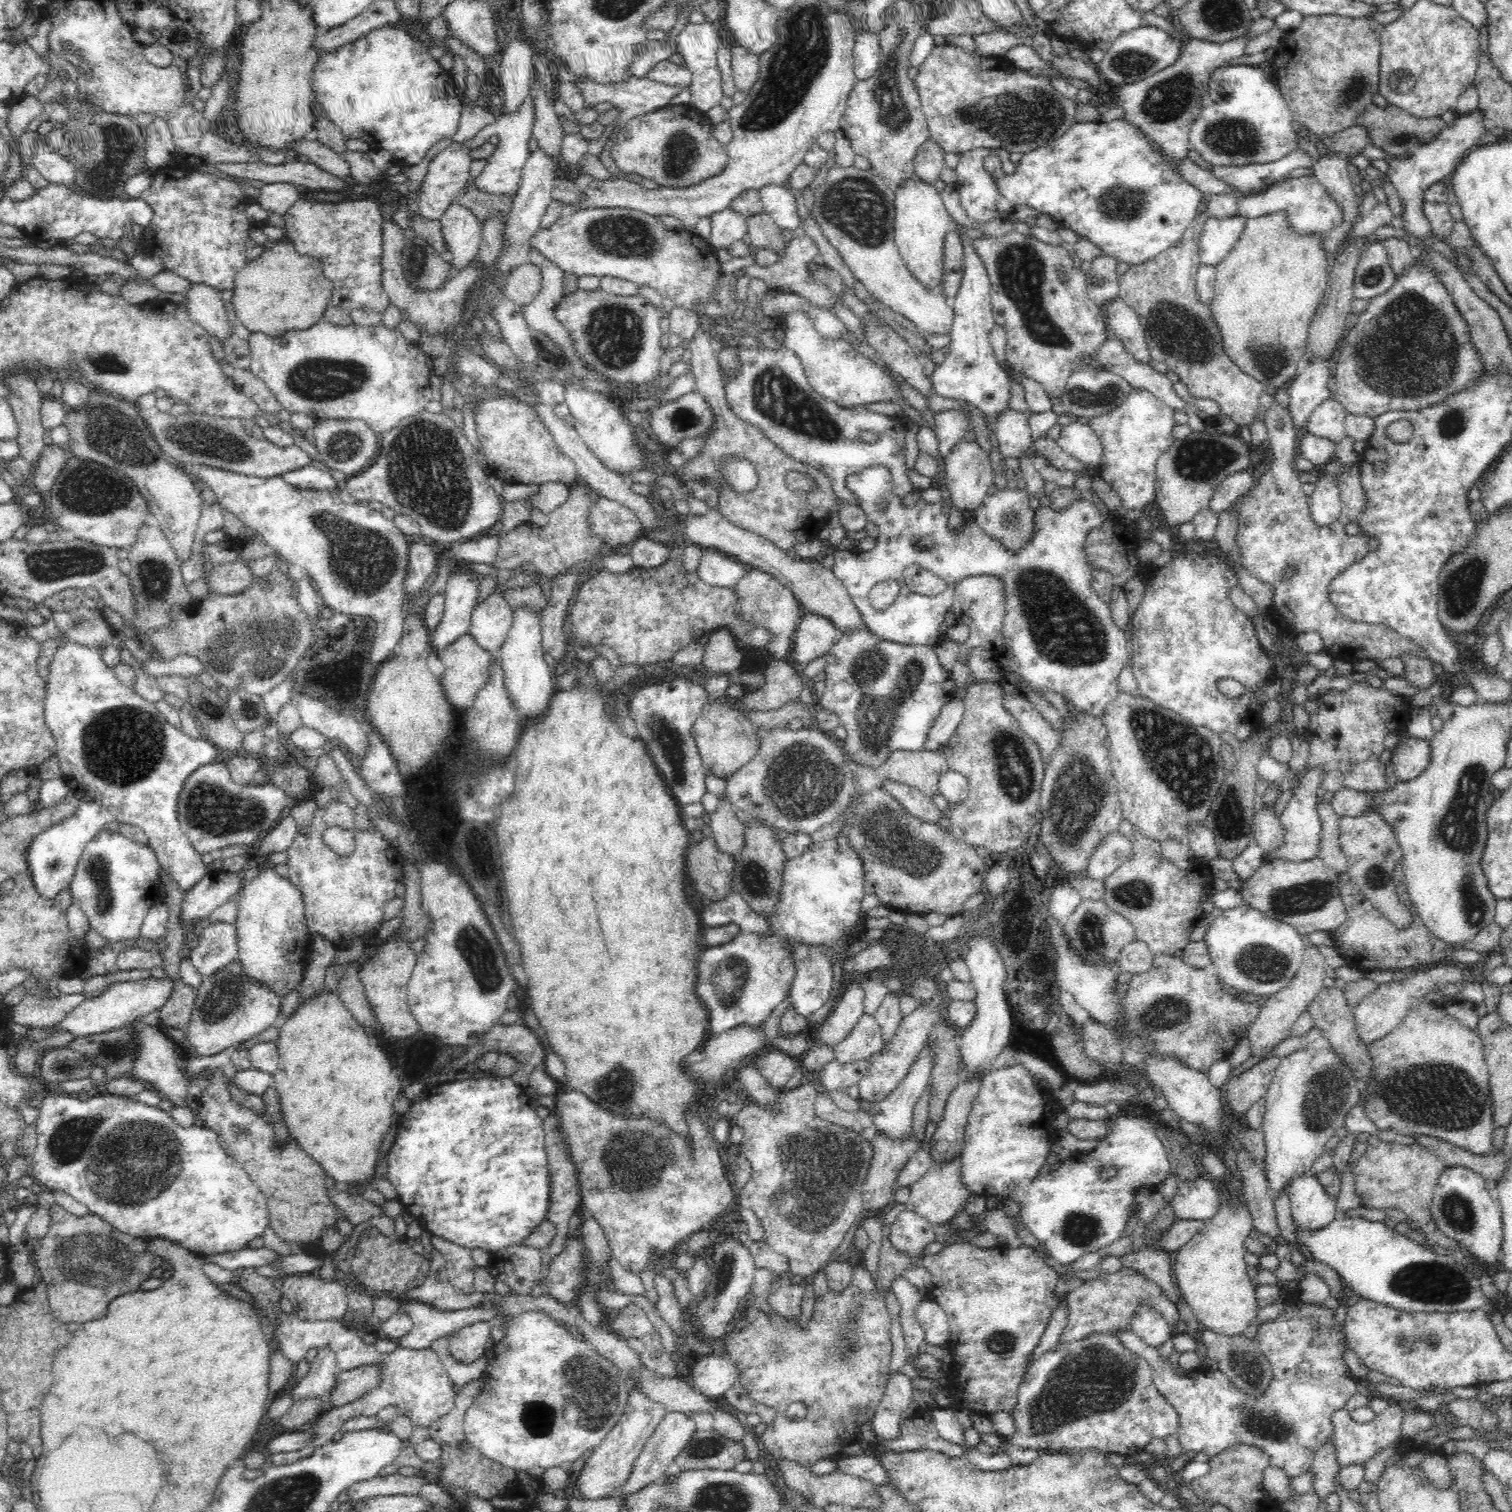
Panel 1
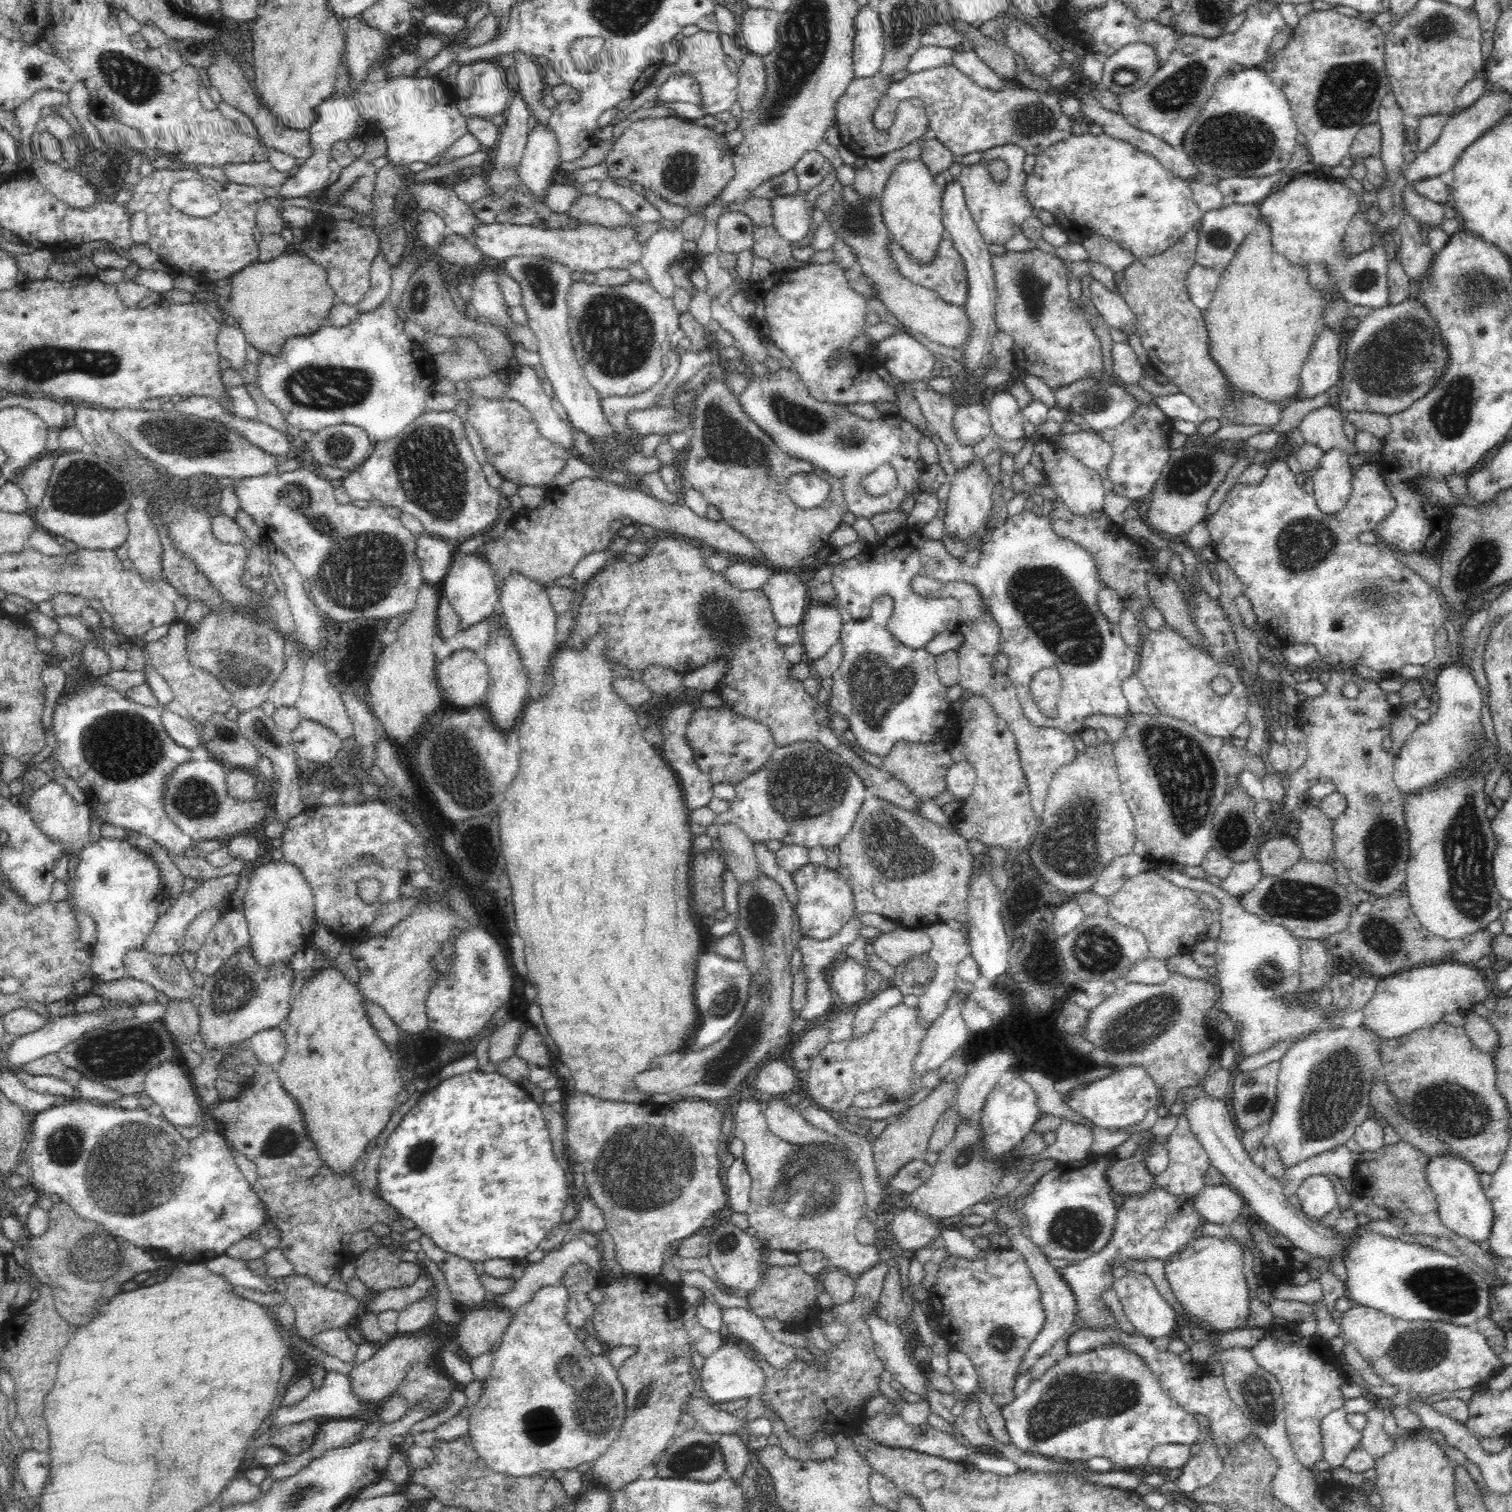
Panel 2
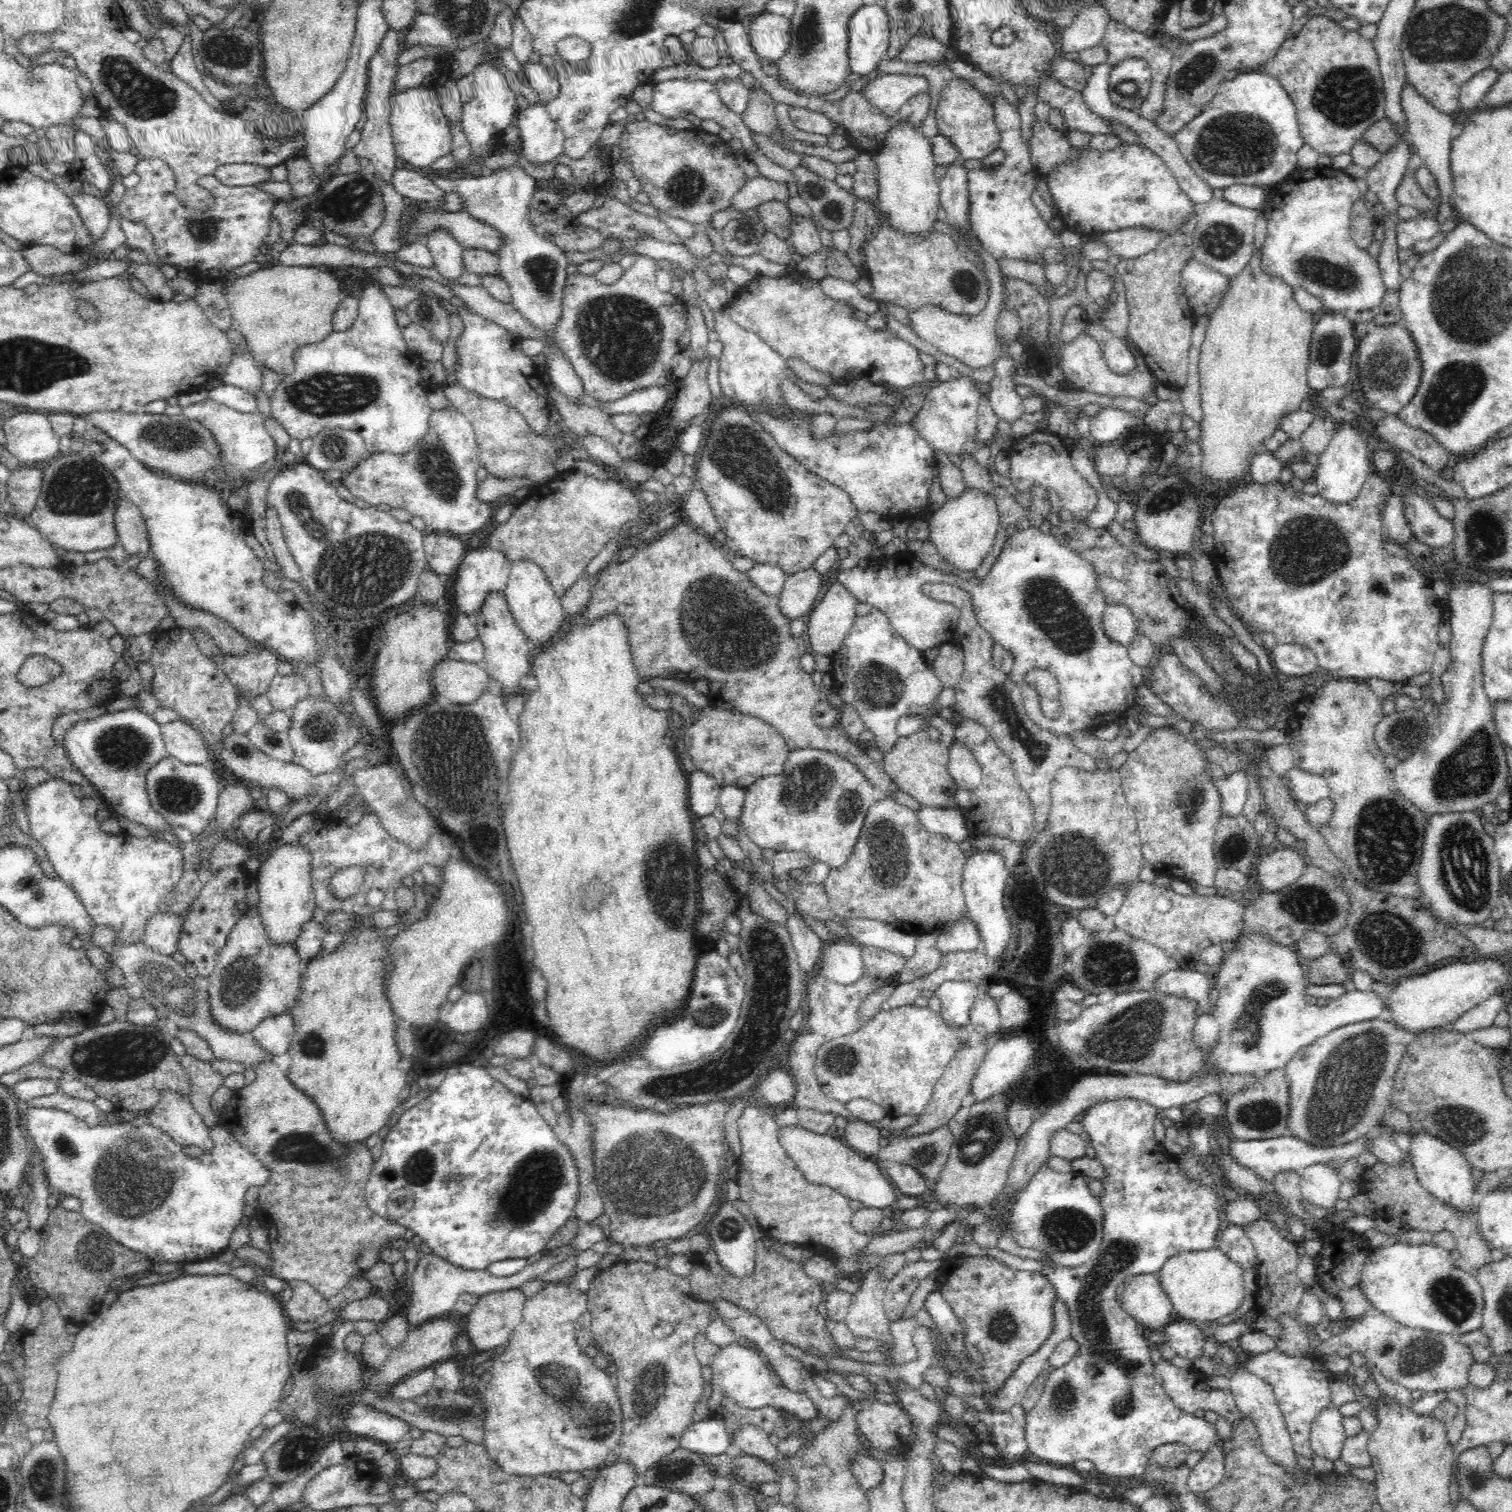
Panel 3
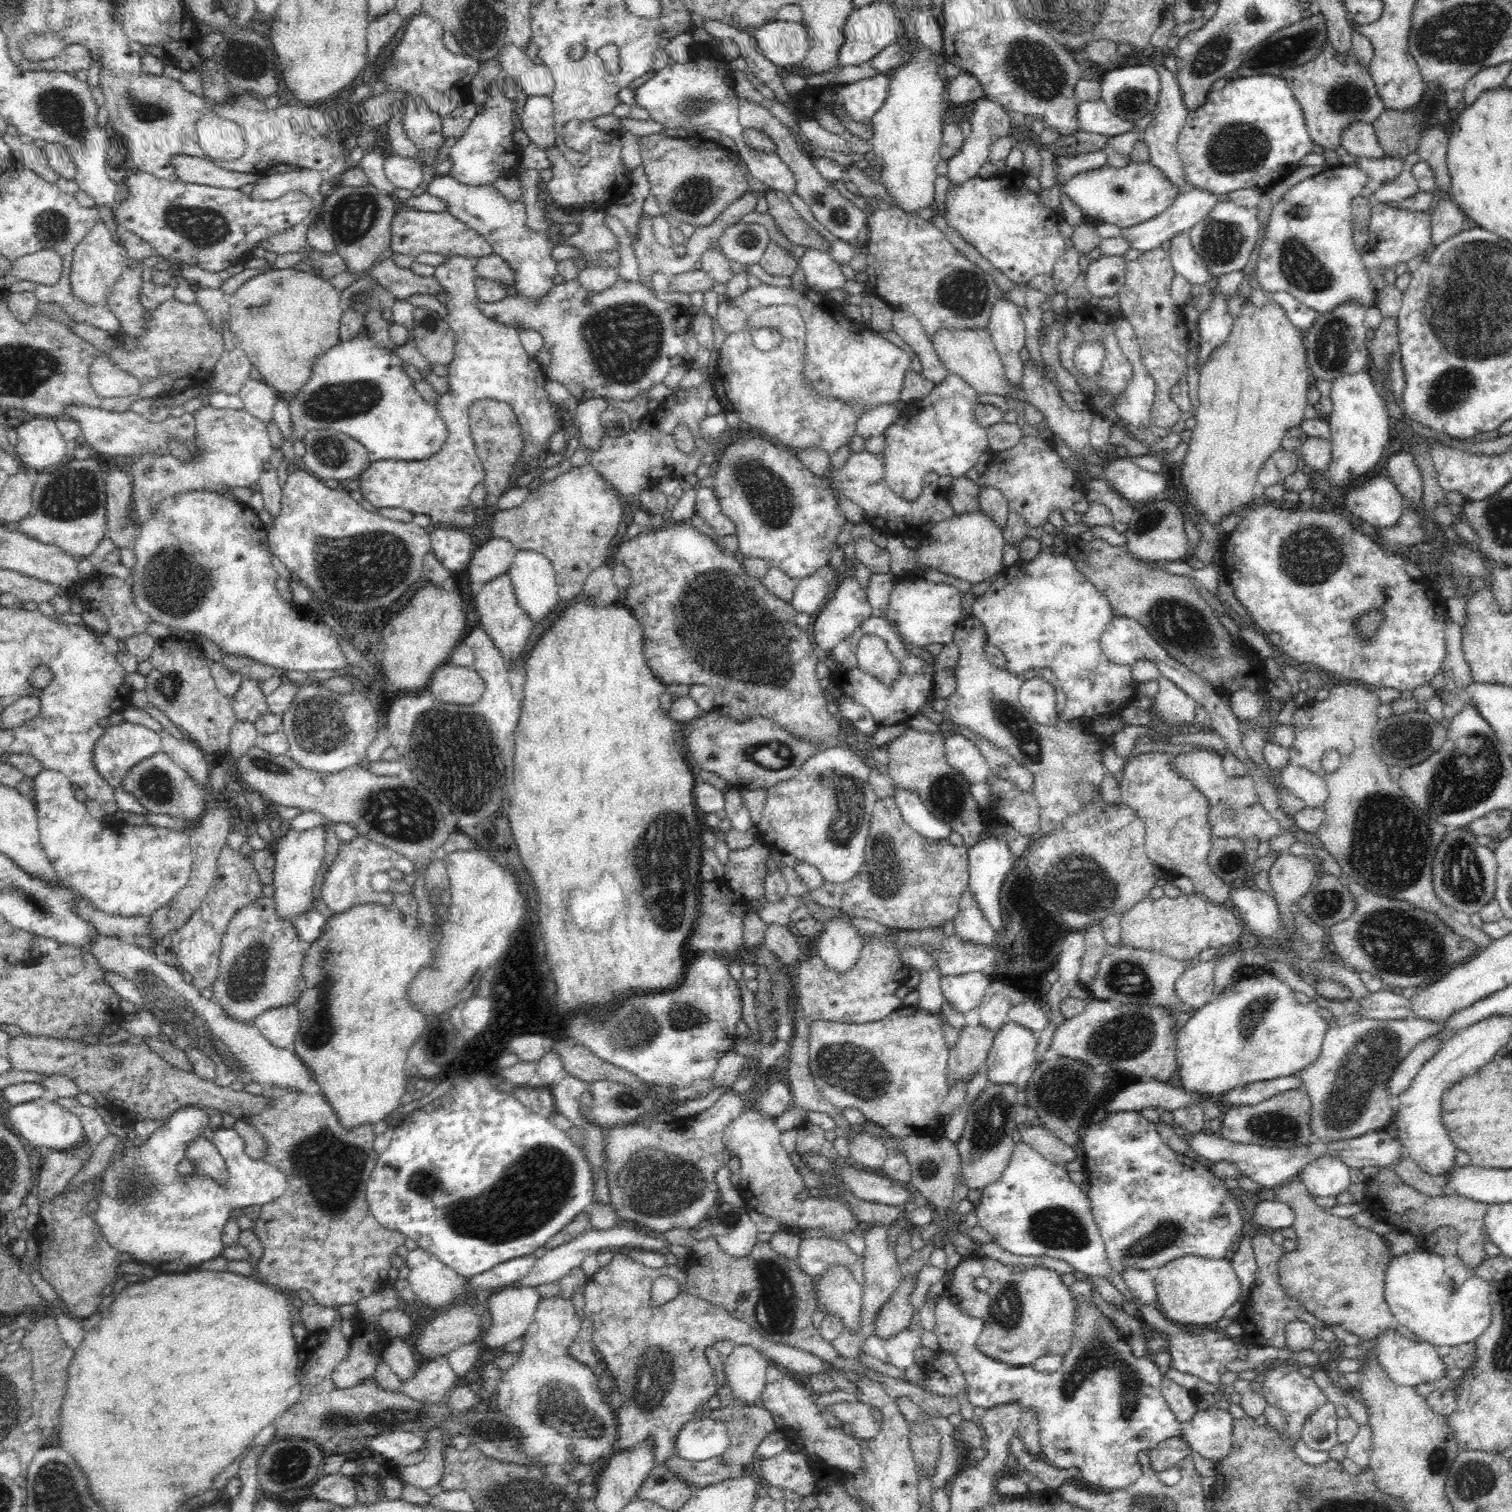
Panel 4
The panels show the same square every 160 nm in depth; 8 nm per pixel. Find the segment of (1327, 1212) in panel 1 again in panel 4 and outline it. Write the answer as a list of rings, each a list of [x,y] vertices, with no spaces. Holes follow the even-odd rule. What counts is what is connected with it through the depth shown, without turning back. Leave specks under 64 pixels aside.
[[[1323,1154],[1312,1159],[1300,1172],[1300,1180],[1315,1196],[1338,1196],[1350,1186],[1350,1167],[1340,1157]]]

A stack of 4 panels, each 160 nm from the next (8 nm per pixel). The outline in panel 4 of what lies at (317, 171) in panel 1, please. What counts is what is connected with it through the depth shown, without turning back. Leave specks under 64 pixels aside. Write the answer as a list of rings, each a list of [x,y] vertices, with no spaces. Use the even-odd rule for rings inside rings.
[[[176,155],[170,162],[178,180],[183,183],[236,190],[244,184],[254,184],[262,176],[262,173],[232,172],[206,158],[194,156]]]

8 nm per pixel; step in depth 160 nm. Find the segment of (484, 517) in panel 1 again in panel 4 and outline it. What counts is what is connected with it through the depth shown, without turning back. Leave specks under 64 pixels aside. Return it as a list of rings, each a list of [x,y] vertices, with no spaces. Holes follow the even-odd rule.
[[[446,256],[446,262],[442,262],[440,266],[437,266],[435,268],[435,274],[436,280],[440,283],[440,286],[443,286],[443,289],[446,290],[446,298],[448,298],[448,302],[446,302],[445,306],[448,309],[447,315],[445,316],[445,321],[450,325],[450,328],[454,332],[455,337],[455,352],[454,357],[451,362],[451,364],[448,366],[448,384],[450,384],[449,392],[441,393],[440,398],[436,400],[436,404],[434,405],[437,409],[438,415],[442,418],[442,421],[446,423],[446,429],[448,429],[448,436],[446,436],[446,442],[444,442],[444,446],[436,452],[436,454],[432,454],[432,456],[429,456],[428,458],[424,458],[422,460],[388,460],[388,461],[376,461],[371,462],[367,468],[367,470],[364,470],[364,473],[360,476],[360,482],[361,482],[361,488],[360,492],[362,494],[362,498],[369,500],[372,505],[374,505],[376,508],[380,509],[382,507],[384,508],[403,508],[404,510],[410,511],[413,514],[424,514],[432,519],[432,524],[435,526],[450,526],[450,527],[456,527],[459,528],[466,528],[467,526],[470,526],[474,522],[474,518],[471,517],[470,514],[464,513],[464,511],[460,511],[462,506],[468,505],[470,500],[470,494],[472,494],[472,491],[474,491],[475,486],[478,486],[478,484],[482,485],[485,484],[486,474],[485,468],[482,466],[483,462],[480,460],[480,457],[477,456],[477,450],[475,447],[475,442],[473,441],[471,431],[470,431],[470,420],[469,420],[469,410],[470,406],[472,404],[475,404],[477,401],[480,400],[494,400],[497,402],[504,402],[508,404],[512,411],[516,414],[516,417],[518,418],[519,425],[522,429],[522,437],[524,439],[524,448],[522,449],[522,452],[520,453],[520,456],[518,457],[518,460],[515,462],[515,465],[513,468],[517,473],[521,473],[522,471],[525,471],[528,467],[530,468],[537,462],[539,459],[542,459],[544,454],[548,452],[548,444],[550,438],[554,436],[554,433],[560,428],[561,420],[559,419],[558,412],[556,411],[554,401],[549,397],[549,394],[546,393],[546,390],[544,389],[545,383],[547,382],[547,375],[544,372],[544,368],[541,364],[538,363],[536,360],[536,357],[534,356],[528,356],[524,348],[522,347],[522,344],[520,343],[520,336],[516,328],[510,326],[510,325],[503,325],[499,322],[496,322],[492,320],[491,318],[488,318],[486,315],[483,315],[480,312],[480,309],[478,308],[478,305],[476,305],[477,298],[477,290],[476,290],[476,275],[474,272],[474,266],[475,261],[472,258],[466,258],[464,256]]]

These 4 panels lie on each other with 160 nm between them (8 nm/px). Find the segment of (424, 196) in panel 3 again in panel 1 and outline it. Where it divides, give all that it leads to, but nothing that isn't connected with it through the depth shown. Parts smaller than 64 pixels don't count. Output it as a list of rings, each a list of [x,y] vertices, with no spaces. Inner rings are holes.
[[[456,200],[450,203],[439,222],[446,241],[445,256],[450,262],[452,278],[475,260],[482,240],[482,223],[468,207]]]

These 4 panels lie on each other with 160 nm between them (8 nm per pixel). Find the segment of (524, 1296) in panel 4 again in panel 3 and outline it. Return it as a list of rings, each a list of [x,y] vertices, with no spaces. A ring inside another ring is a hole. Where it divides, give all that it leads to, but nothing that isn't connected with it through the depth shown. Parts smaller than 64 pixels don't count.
[[[520,1289],[492,1292],[479,1298],[478,1304],[466,1316],[466,1334],[477,1351],[492,1350],[508,1344],[514,1330],[523,1322],[523,1311],[527,1297]]]

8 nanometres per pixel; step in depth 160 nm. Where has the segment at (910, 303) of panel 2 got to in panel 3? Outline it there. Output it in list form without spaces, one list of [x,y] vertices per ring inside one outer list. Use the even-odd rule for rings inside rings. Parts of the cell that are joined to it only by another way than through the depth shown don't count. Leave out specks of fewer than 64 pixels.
[[[992,255],[988,256],[983,269],[991,280],[992,287],[989,291],[988,302],[980,314],[976,314],[976,316],[952,314],[933,304],[922,304],[922,306],[915,307],[914,310],[911,308],[908,310],[910,326],[914,333],[934,345],[942,354],[956,358],[956,360],[977,371],[986,369],[995,362],[995,353],[999,342],[996,333],[996,319],[1002,312],[1002,306],[1008,302],[1006,287],[1001,280],[1003,274],[998,266],[998,261]]]

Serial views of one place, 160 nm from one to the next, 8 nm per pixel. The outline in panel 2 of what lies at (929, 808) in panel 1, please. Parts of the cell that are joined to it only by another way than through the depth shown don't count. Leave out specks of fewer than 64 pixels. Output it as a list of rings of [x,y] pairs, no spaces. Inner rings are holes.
[[[661,534],[651,542],[649,553],[638,562],[628,563],[620,557],[611,560],[587,580],[579,598],[573,629],[580,634],[584,644],[599,630],[608,629],[608,644],[604,648],[604,655],[636,672],[662,667],[673,668],[685,675],[690,670],[702,668],[712,658],[723,658],[727,662],[726,674],[713,691],[722,698],[729,696],[725,704],[736,714],[768,726],[776,746],[786,746],[800,740],[819,742],[828,750],[837,752],[843,762],[859,774],[865,786],[872,790],[870,796],[918,813],[920,797],[908,789],[906,784],[884,768],[864,761],[862,753],[854,752],[841,735],[829,726],[816,723],[813,712],[822,704],[815,696],[808,694],[802,681],[792,677],[791,664],[784,657],[785,646],[776,641],[776,630],[781,627],[776,623],[766,593],[762,589],[741,591],[732,584],[728,585],[722,573],[704,565],[708,552],[704,547],[694,546],[689,539],[681,540]]]

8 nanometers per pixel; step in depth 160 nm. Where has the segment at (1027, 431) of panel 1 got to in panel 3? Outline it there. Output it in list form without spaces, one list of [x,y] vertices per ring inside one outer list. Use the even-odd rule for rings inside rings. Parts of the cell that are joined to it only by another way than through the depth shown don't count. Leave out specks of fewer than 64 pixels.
[[[1010,356],[998,358],[994,366],[996,374],[985,388],[996,417],[1009,424],[1025,414],[1023,399],[1015,390],[1016,382],[1013,378],[1016,375],[1016,368],[1021,363],[1015,362]]]

